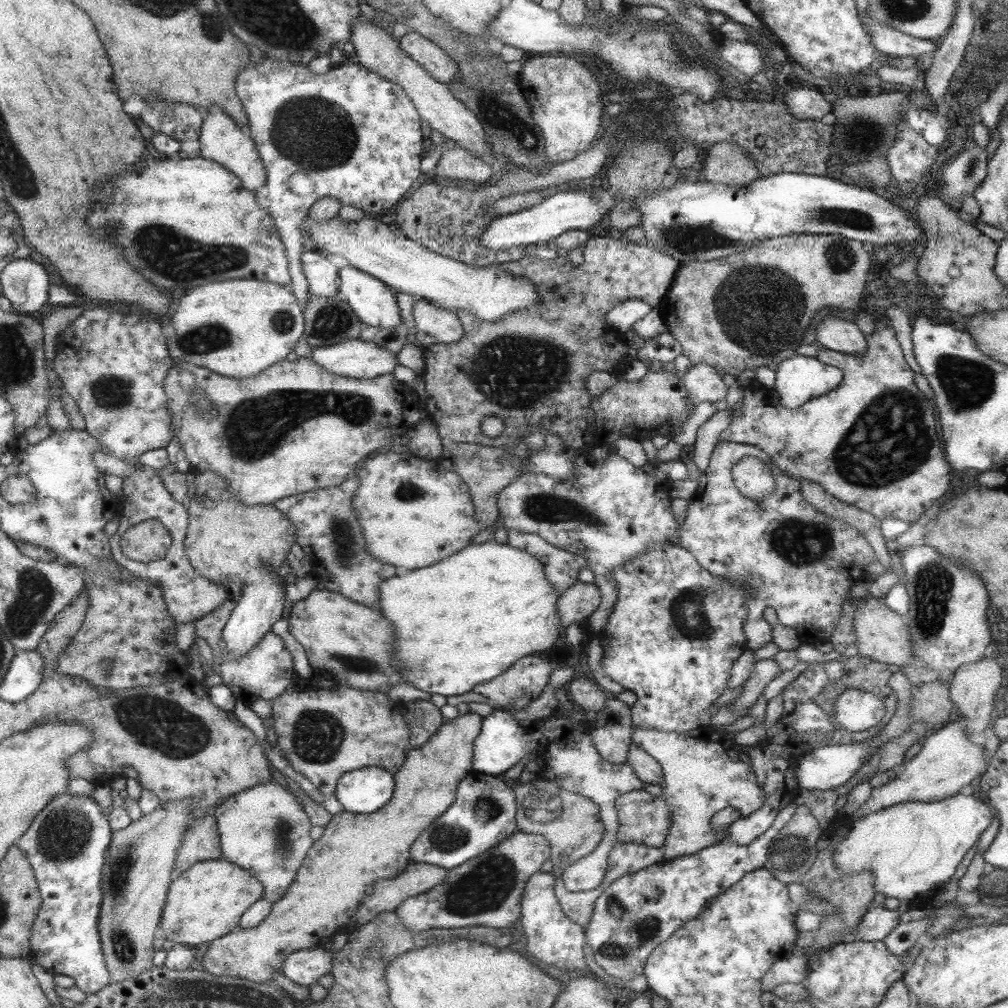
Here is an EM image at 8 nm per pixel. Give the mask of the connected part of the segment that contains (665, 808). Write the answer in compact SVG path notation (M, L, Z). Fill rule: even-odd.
M644 788L618 797L616 810L620 814L617 838L621 843L645 846L665 846L672 827L672 811L668 803Z

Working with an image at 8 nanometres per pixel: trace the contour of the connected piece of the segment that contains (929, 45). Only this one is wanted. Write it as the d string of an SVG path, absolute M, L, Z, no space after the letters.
M868 10L862 21L866 21L866 33L870 33L870 39L874 42L874 46L877 46L877 49L887 56L897 58L911 56L918 59L924 52L934 52L939 47L936 40L914 38L910 34L904 34L902 30L894 30L892 26L886 26L877 19L870 18Z

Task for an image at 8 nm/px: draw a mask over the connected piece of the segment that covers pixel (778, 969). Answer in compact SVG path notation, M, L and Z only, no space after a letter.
M805 954L791 955L773 965L763 978L765 991L772 991L774 986L780 986L784 982L800 984L808 976L807 958Z

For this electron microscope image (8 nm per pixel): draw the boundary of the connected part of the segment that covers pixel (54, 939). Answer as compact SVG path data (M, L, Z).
M70 792L56 797L38 816L32 829L17 842L33 863L41 884L44 904L34 925L32 938L34 958L56 975L72 976L78 987L89 995L102 992L113 984L108 960L105 956L101 932L101 910L105 897L105 864L115 830L111 826L109 810L100 806L93 796L74 795Z

